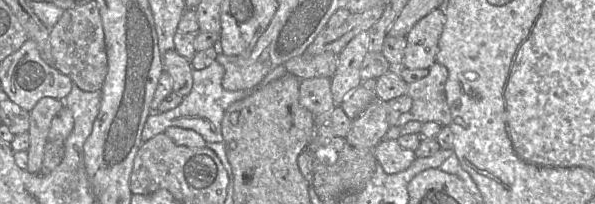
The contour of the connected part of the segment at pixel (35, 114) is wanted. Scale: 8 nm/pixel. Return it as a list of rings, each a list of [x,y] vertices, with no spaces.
[[[45,97],[40,99],[29,112],[28,164],[25,172],[39,174],[51,122],[63,107],[65,107],[64,100]]]

